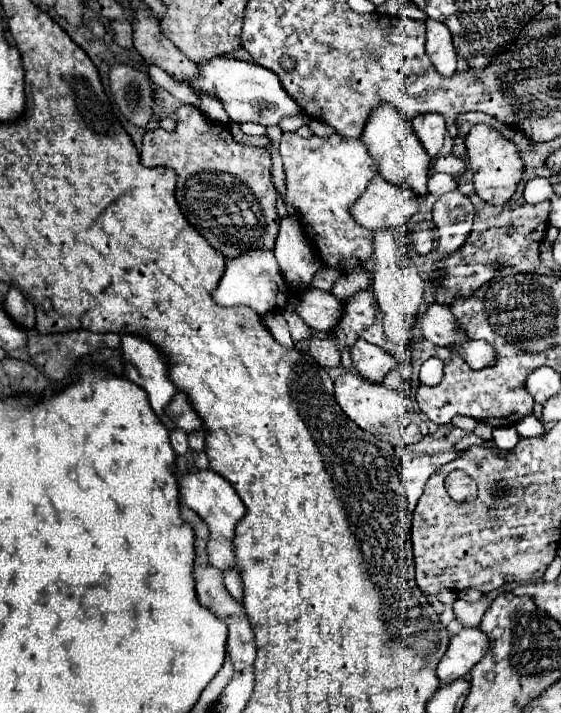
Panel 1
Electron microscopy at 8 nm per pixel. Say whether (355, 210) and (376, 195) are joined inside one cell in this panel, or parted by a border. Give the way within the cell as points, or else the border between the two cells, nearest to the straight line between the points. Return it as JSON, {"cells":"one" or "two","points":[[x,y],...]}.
{"cells":"one","points":[[366,201]]}

